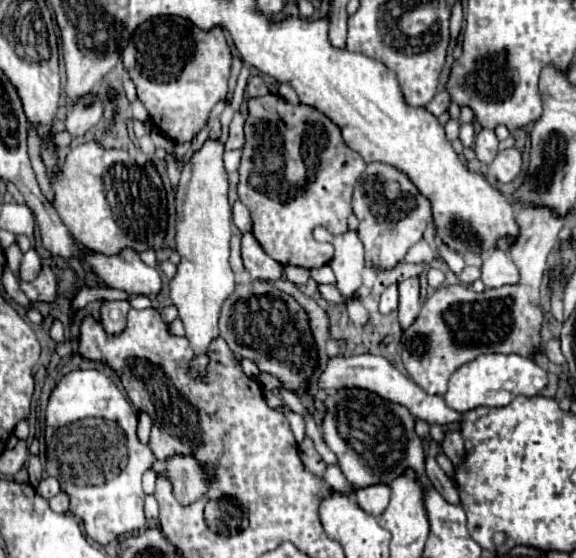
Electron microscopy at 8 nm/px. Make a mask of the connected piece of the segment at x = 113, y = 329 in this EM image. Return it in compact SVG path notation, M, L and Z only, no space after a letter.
M101 300L99 322L107 334L119 336L127 326L127 312L129 302L115 302L115 300Z

